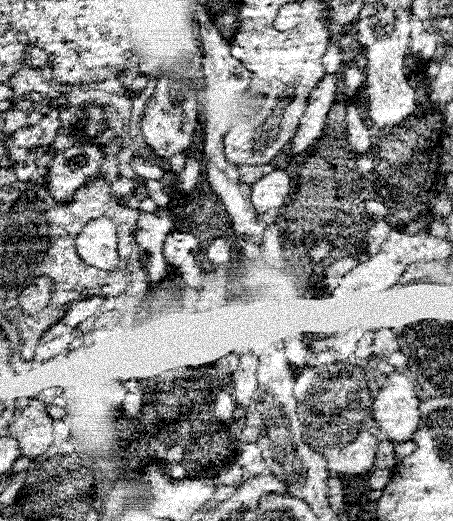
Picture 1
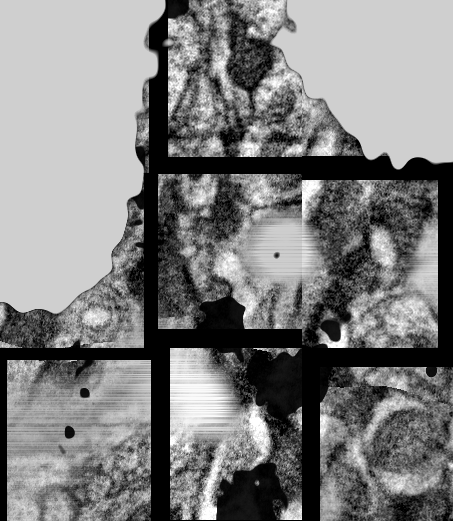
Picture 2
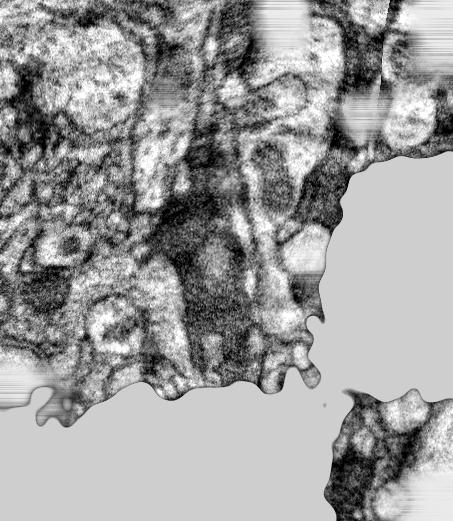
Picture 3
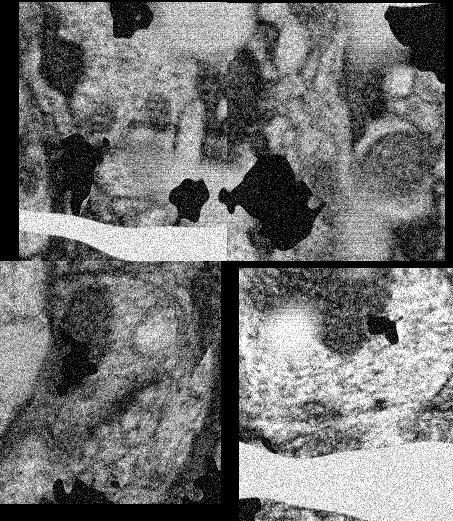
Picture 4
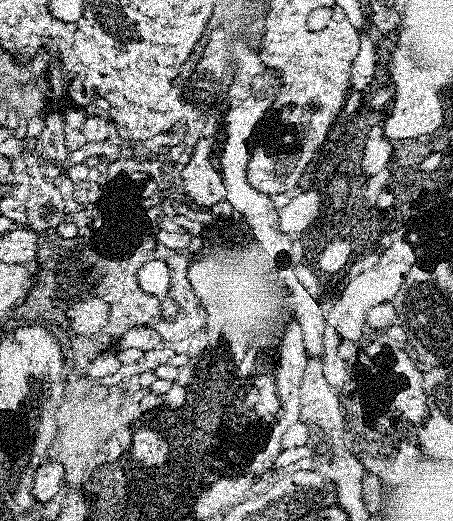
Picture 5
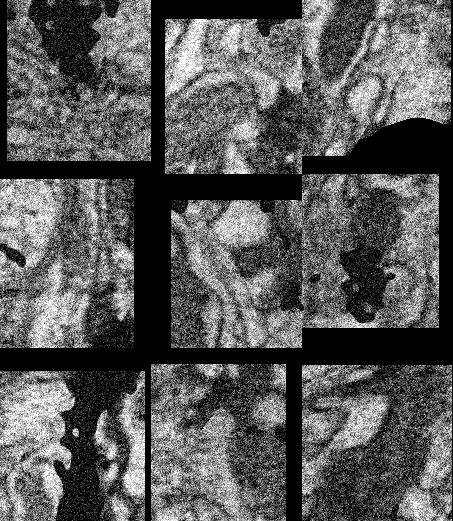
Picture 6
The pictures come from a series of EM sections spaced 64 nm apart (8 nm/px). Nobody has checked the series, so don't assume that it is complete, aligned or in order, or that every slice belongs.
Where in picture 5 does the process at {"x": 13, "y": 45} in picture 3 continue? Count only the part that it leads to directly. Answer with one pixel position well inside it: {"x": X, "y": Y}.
{"x": 131, "y": 1}

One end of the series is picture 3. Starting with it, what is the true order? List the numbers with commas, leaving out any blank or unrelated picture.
3, 6, 5, 1, 4, 2

